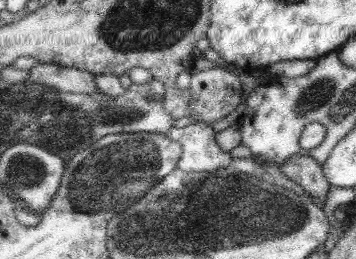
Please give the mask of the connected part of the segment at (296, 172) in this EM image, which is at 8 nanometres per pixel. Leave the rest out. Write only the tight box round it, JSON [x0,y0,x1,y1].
[278,155,329,201]

